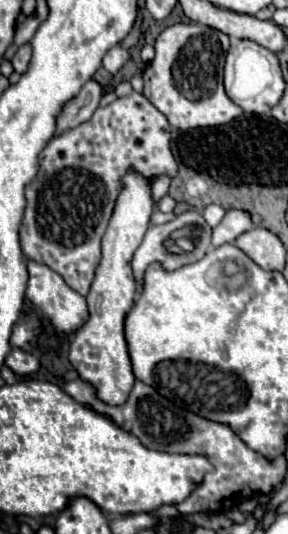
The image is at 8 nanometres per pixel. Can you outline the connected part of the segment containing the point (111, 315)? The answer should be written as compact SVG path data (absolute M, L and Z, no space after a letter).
M128 171L122 177L122 187L116 199L114 213L102 239L102 259L96 269L88 299L88 321L74 333L70 343L70 363L82 377L96 385L98 399L106 405L124 405L134 385L134 373L124 339L124 317L130 311L136 295L136 281L130 269L132 255L142 243L146 229L150 227L150 215L154 211L154 197L150 179L138 171Z

